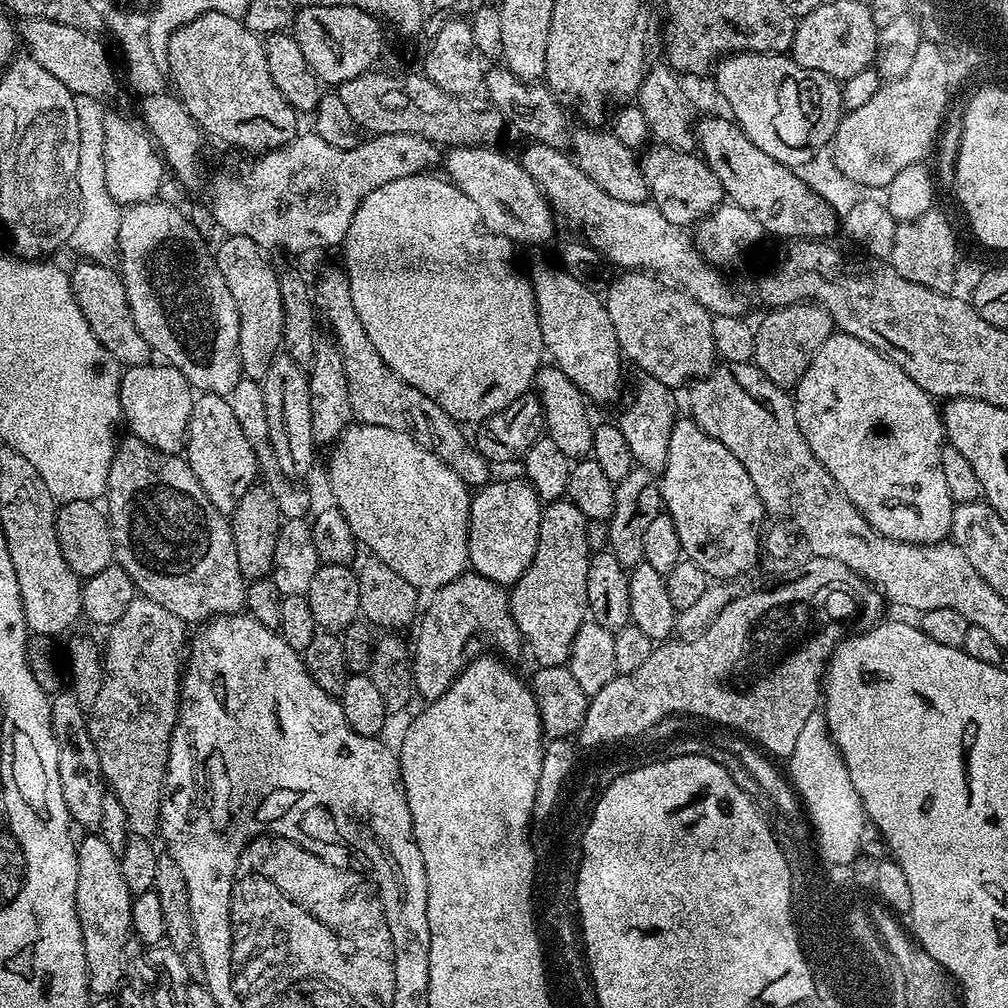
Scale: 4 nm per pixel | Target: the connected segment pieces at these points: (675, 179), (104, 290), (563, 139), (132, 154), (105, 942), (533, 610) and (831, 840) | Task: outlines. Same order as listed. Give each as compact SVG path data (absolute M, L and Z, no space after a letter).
M657 143L655 147L649 147L643 153L645 156L639 157L651 203L670 222L681 226L695 225L722 203L725 199L724 187L718 182L714 170L710 170L708 163L699 155L674 150L669 144Z
M80 263L82 264L70 272L72 295L76 297L76 304L82 310L94 338L98 338L108 355L122 366L149 363L150 349L134 326L134 318L130 314L124 282L119 271L107 264Z
M492 67L485 73L484 90L493 106L501 111L505 121L529 141L548 145L563 151L571 143L571 127L568 128L568 114L563 105L542 84L525 82L511 73L506 67Z
M116 110L108 111L98 123L103 130L101 181L109 196L120 203L120 206L131 206L155 199L160 194L166 166L151 137L139 125L134 126Z
M88 834L76 845L78 858L78 882L76 883L76 913L82 930L82 946L86 954L88 967L88 991L93 997L111 996L119 993L125 983L124 959L129 959L126 950L127 940L134 935L132 930L132 902L134 893L126 886L126 878L122 878L122 866L117 849L111 848L100 834Z
M554 500L545 503L540 518L540 532L536 535L536 549L530 566L511 585L508 605L512 611L514 622L518 626L523 643L532 651L535 662L542 668L558 668L568 663L568 655L572 653L574 634L589 619L588 599L586 598L586 570L588 569L588 558L590 549L586 530L588 519L574 506L571 500Z
M821 714L811 715L799 732L799 740L796 747L788 757L788 768L791 783L806 809L811 826L819 826L820 838L823 841L824 852L827 852L828 860L833 866L848 864L860 852L860 839L864 836L864 824L866 817L864 815L864 804L860 801L858 790L854 790L854 782L850 782L850 770L846 770L846 762L841 756L839 748L831 737L828 730L827 719Z

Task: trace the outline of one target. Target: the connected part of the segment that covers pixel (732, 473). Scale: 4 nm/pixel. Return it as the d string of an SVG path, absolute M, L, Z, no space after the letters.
M691 418L677 419L670 434L670 450L660 480L660 495L666 514L678 530L681 553L702 566L713 581L732 582L735 576L746 575L755 566L756 559L761 559L766 513L763 502L758 498L758 490L754 490L754 482L750 482L750 474L746 474L746 466L742 466L742 462L738 462L722 442L703 432Z

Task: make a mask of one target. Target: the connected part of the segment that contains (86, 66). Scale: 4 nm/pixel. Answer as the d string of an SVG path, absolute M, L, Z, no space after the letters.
M30 17L21 19L18 24L18 36L26 47L27 55L32 57L34 62L38 62L38 66L42 66L42 70L50 70L50 74L54 74L54 78L58 78L58 82L62 82L62 86L66 86L72 91L73 96L83 98L89 96L92 100L112 100L116 96L116 72L112 69L112 64L108 61L108 52L104 49L104 44L99 40L99 35L93 34L91 31L75 29L73 26L62 25L60 22L48 21L42 17Z

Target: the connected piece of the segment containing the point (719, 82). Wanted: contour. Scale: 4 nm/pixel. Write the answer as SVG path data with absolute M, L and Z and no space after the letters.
M738 52L715 65L714 83L729 103L728 112L758 150L795 169L836 139L842 119L842 88L825 72L804 69L788 54Z

